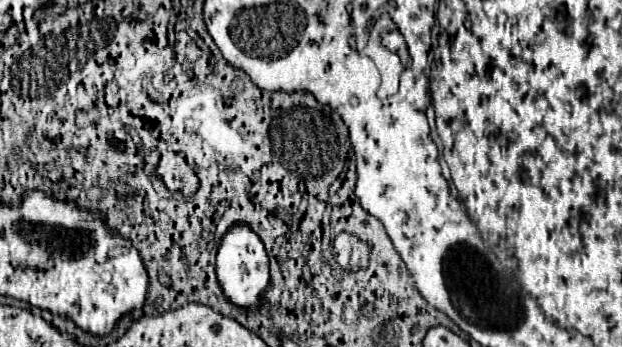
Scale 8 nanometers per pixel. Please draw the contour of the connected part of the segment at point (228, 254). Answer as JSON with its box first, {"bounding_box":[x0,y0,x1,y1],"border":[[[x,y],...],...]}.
{"bounding_box":[217,225,269,309],"border":[[[245,225],[231,227],[217,253],[217,281],[225,295],[225,299],[239,307],[239,309],[259,309],[265,301],[265,291],[269,289],[269,257],[265,253],[265,247],[253,231]]]}

